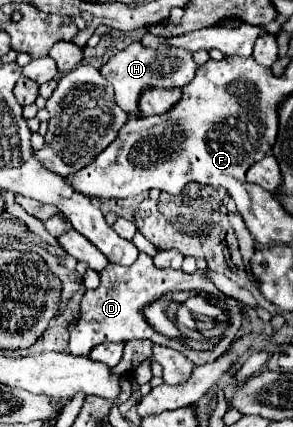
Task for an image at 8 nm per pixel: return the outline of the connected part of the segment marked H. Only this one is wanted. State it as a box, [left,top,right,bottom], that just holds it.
[103,43,197,117]

